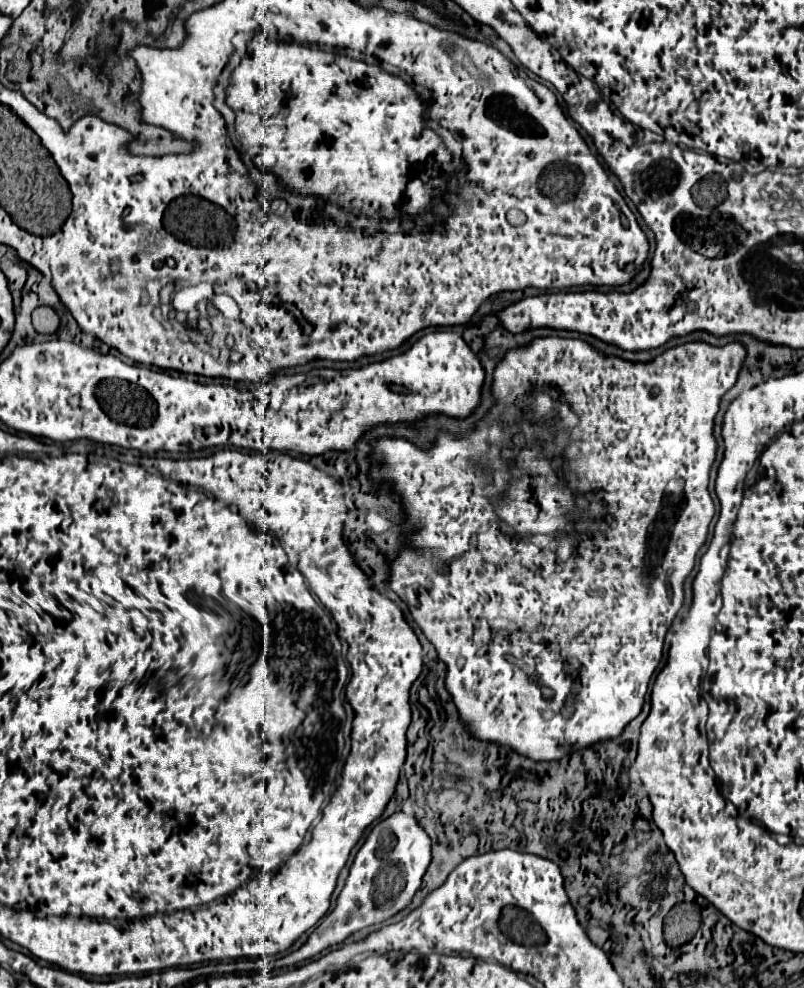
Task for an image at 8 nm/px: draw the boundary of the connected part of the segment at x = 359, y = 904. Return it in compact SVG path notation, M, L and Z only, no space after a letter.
M397 811L385 821L377 823L351 865L349 877L345 881L343 891L339 893L335 909L321 921L321 925L311 933L311 937L303 947L277 961L279 967L297 965L321 953L327 947L339 945L351 933L381 923L393 917L397 911L405 909L411 903L415 891L419 889L421 879L431 865L431 859L433 859L433 841L413 813Z

